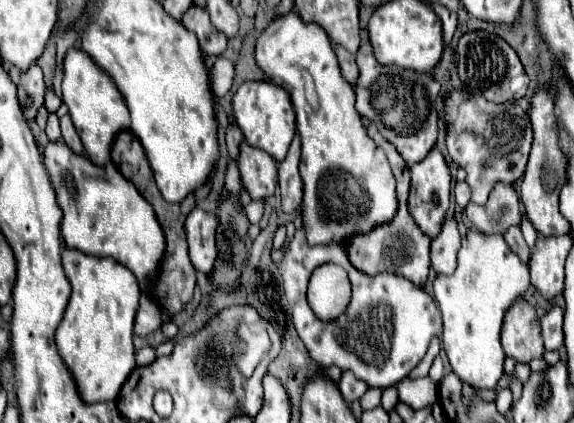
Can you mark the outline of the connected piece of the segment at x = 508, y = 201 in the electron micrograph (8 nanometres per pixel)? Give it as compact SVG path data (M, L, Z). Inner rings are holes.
M496 184L484 206L468 204L470 222L484 234L504 234L510 226L522 222L518 194L508 184Z

